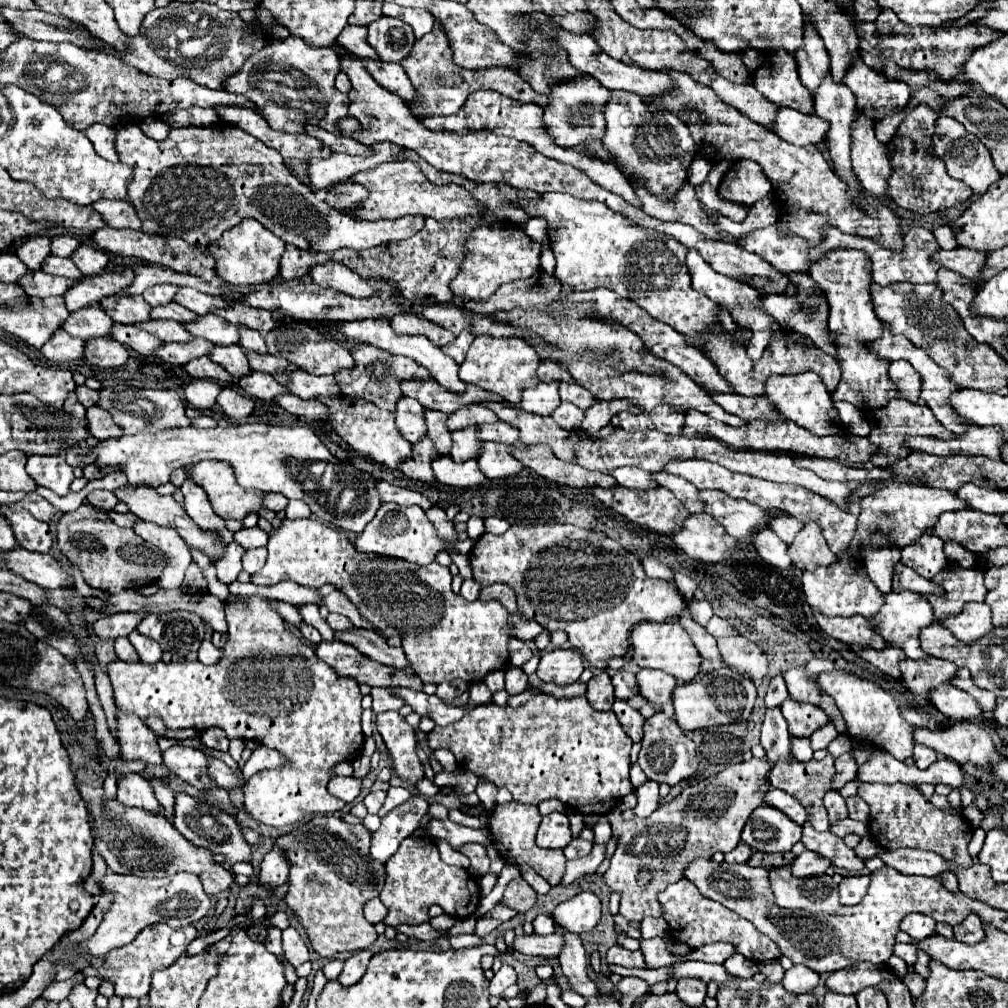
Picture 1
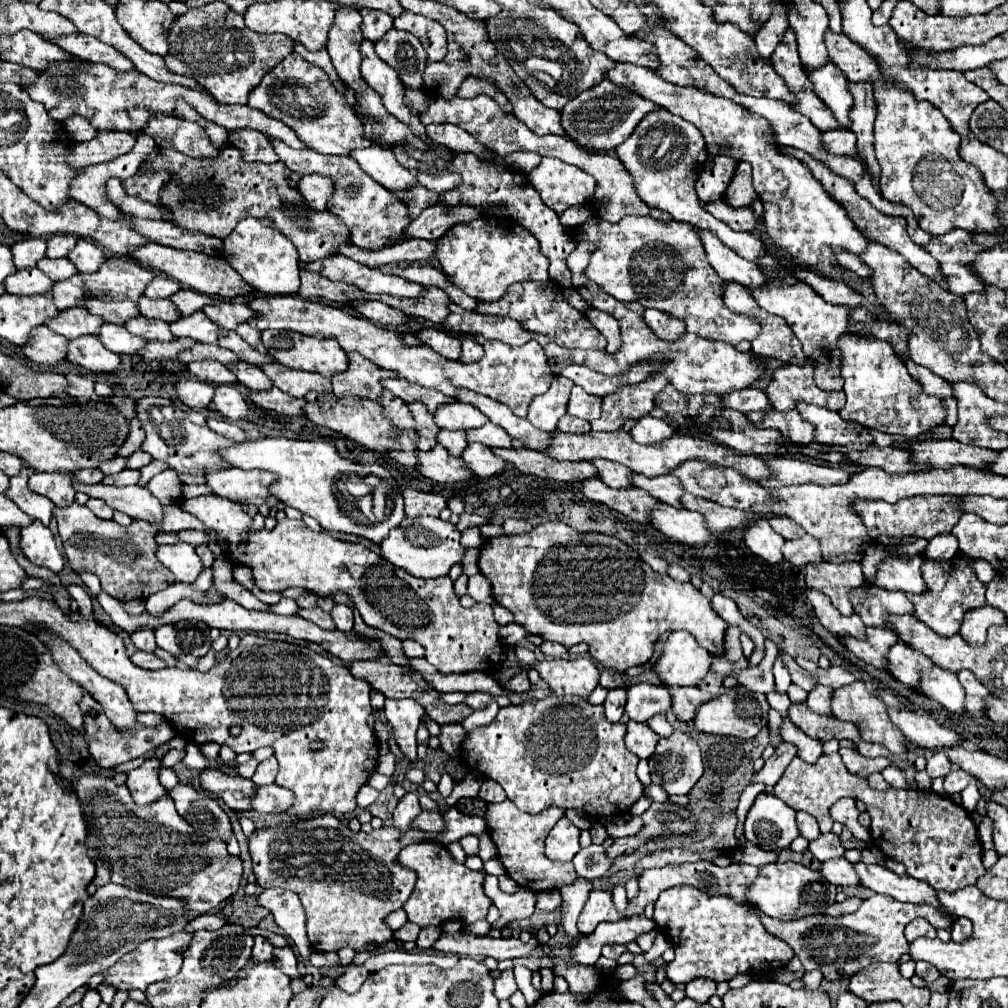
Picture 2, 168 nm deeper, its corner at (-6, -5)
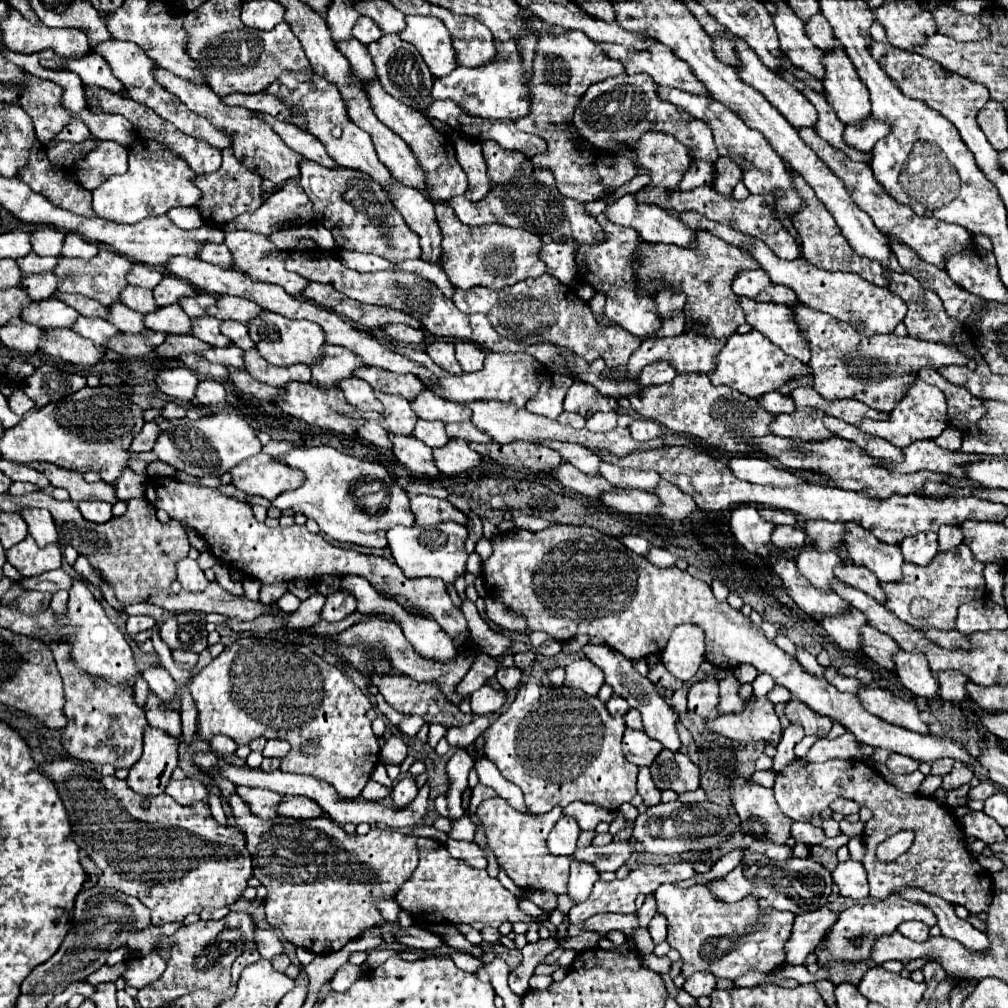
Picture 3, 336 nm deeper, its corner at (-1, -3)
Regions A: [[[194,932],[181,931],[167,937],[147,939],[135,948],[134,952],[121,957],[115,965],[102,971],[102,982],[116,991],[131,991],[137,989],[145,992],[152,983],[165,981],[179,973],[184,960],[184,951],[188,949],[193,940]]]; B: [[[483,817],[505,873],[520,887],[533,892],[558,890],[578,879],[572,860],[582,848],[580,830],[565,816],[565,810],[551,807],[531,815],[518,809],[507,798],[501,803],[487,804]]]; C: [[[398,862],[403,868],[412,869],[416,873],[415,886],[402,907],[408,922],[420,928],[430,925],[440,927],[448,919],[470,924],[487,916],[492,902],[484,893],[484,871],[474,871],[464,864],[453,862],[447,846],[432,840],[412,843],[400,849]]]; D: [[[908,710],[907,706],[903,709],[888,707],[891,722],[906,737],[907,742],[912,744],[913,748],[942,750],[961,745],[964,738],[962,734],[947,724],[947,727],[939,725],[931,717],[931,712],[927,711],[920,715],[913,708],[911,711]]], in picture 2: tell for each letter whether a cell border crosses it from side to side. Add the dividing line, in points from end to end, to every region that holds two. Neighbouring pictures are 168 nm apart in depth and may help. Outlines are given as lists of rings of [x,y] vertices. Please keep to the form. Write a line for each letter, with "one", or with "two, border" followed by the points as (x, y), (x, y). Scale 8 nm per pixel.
A: one
B: two, border (564, 816), (548, 831), (544, 838), (544, 853), (551, 860), (571, 862)
C: one
D: one

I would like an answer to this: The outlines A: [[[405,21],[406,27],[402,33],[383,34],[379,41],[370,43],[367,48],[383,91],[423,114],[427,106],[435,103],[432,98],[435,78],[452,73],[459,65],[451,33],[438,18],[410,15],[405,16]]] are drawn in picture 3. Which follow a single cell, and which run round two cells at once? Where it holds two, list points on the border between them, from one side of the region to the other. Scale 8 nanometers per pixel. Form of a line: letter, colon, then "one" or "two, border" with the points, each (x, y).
A: two, border (399, 34), (403, 40), (409, 42), (418, 51), (427, 69), (435, 77)

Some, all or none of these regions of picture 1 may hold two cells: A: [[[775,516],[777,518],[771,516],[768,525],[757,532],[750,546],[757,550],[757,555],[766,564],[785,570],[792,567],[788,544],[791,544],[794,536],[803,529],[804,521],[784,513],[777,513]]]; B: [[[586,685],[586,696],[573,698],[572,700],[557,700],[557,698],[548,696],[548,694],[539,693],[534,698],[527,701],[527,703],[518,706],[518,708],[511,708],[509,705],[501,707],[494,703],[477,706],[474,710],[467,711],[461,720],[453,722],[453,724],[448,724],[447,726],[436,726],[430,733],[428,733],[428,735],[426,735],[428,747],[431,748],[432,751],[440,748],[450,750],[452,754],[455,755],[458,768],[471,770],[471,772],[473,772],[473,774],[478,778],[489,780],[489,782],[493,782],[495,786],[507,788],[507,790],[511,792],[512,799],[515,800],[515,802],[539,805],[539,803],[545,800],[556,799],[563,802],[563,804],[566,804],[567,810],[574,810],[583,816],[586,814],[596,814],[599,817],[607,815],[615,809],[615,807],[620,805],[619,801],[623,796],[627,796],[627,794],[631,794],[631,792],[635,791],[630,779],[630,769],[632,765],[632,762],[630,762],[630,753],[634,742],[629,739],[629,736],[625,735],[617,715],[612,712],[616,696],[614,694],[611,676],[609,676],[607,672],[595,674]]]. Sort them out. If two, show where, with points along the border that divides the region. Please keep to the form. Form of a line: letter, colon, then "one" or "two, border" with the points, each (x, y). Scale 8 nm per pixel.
A: two, border (766, 526), (777, 535), (787, 545)
B: two, border (586, 696), (588, 703), (597, 711), (611, 711)

